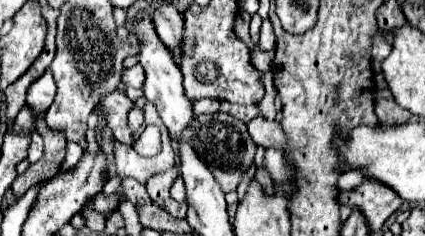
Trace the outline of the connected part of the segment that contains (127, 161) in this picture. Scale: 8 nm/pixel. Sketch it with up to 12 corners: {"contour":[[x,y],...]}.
{"contour":[[150,102],[144,106],[142,127],[158,126],[161,151],[140,157],[130,145],[116,143],[116,171],[146,183],[176,161],[168,129]]}

